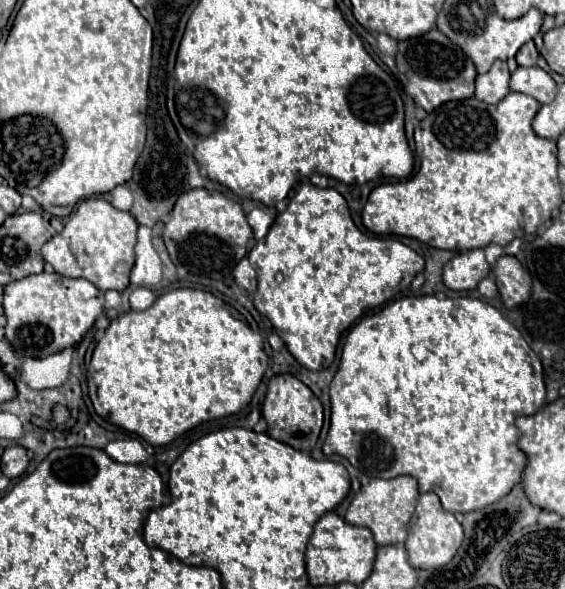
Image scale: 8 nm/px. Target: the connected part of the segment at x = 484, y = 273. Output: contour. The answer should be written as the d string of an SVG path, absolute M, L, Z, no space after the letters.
M484 249L458 252L444 267L444 285L454 291L472 291L478 281L488 277L490 265L484 257Z

